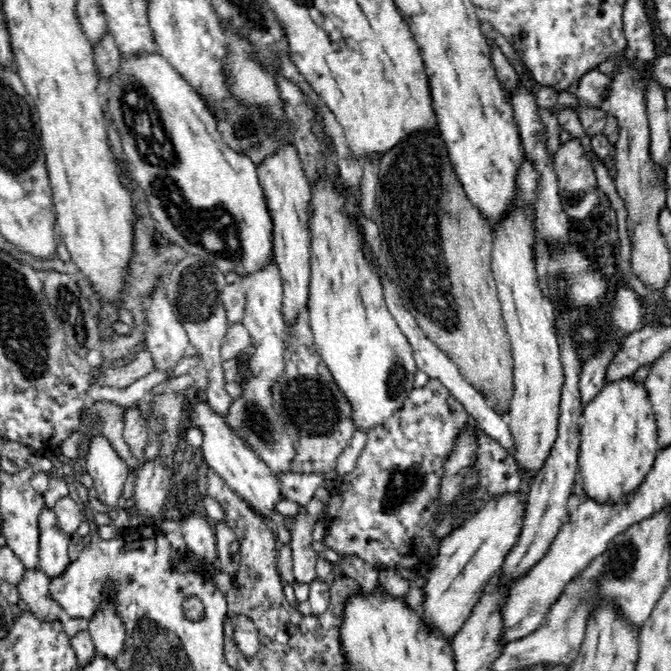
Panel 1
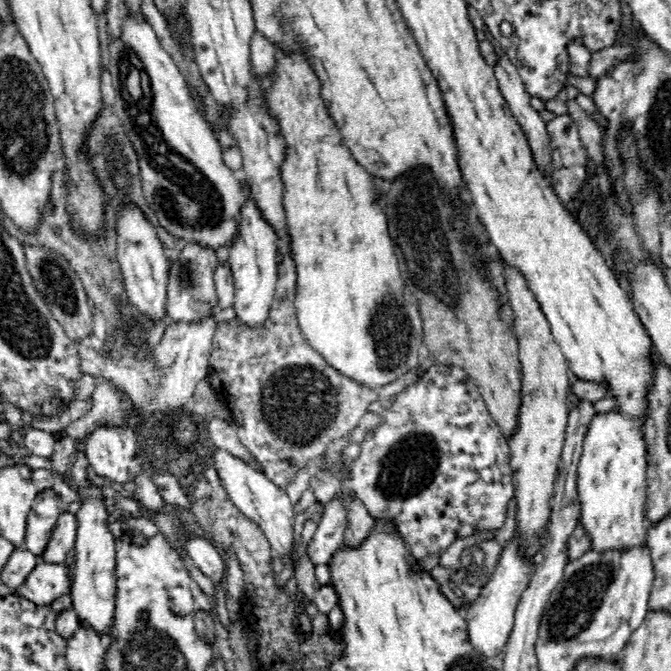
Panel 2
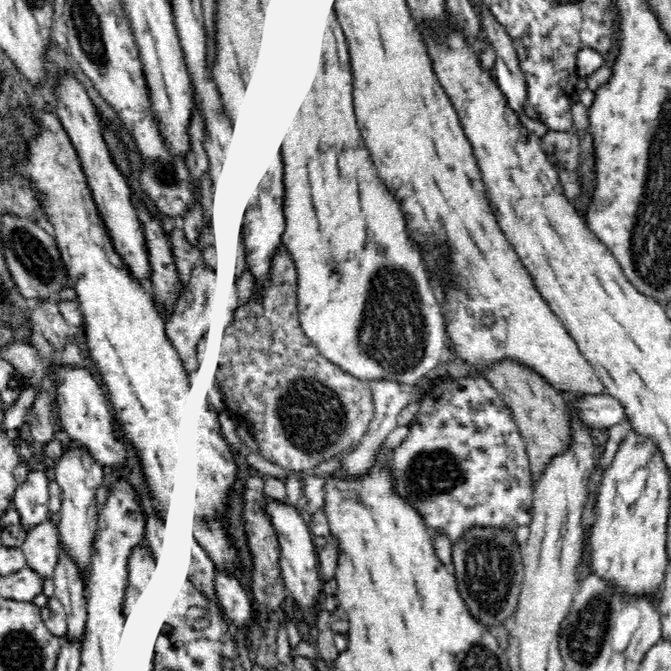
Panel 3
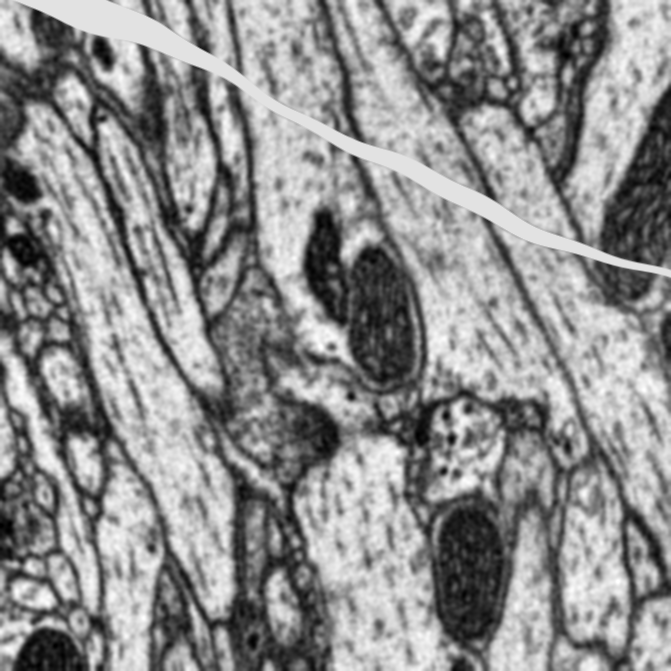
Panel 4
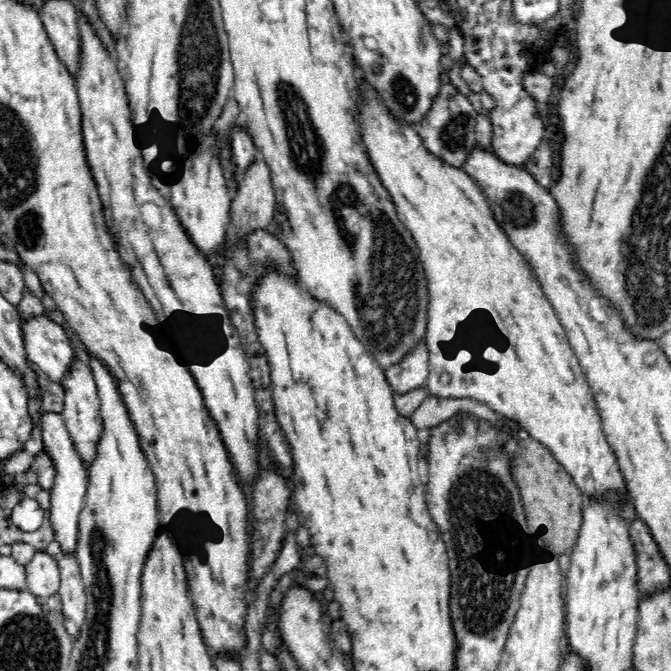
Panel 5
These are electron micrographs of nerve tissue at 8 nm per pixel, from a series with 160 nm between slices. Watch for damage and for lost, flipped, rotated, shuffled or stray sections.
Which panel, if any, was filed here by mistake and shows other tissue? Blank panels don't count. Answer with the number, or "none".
none

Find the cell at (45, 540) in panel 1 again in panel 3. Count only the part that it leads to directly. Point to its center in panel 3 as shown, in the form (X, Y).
(32, 500)

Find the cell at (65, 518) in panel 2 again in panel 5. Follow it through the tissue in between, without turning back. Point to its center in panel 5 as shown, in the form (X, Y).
(43, 576)

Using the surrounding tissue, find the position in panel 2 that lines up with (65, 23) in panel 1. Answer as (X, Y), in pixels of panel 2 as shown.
(83, 16)

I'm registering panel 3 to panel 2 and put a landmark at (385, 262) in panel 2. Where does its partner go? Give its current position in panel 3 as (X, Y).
(391, 270)

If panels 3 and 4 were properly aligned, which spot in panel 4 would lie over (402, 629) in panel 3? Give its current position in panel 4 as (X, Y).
(383, 627)

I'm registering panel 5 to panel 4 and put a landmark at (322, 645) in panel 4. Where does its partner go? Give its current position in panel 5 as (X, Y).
(338, 634)

